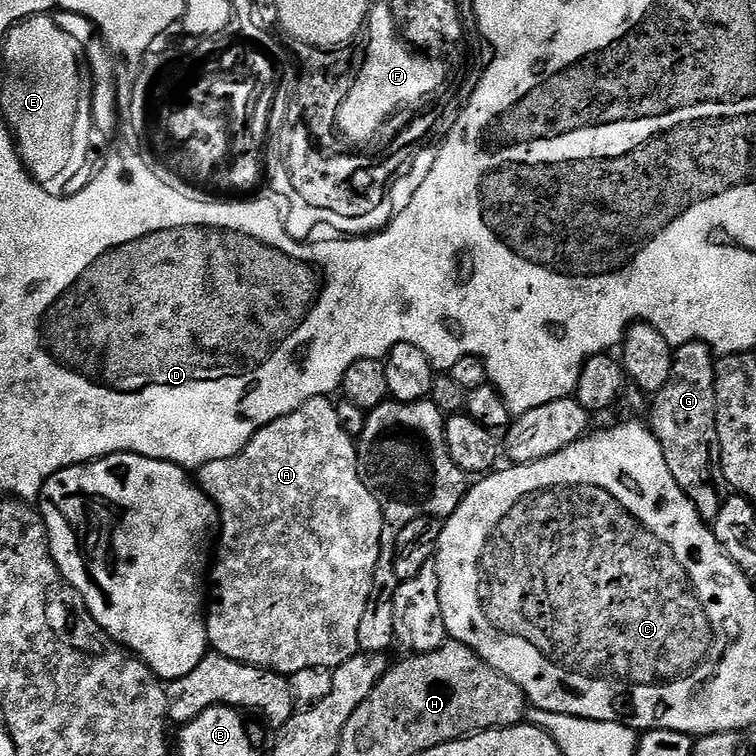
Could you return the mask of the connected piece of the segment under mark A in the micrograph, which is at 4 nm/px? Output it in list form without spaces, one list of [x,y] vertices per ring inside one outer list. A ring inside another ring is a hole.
[[[315,396],[313,400],[308,400],[302,406],[298,406],[298,410],[294,410],[290,414],[286,414],[266,426],[262,426],[252,435],[250,442],[246,442],[246,446],[236,456],[215,460],[209,464],[202,465],[202,467],[198,469],[198,483],[200,488],[216,506],[218,513],[218,533],[220,532],[220,545],[216,548],[216,561],[214,561],[213,564],[211,561],[210,564],[210,599],[206,604],[208,643],[211,651],[215,653],[215,655],[225,656],[234,662],[252,664],[256,668],[271,668],[273,672],[293,674],[300,670],[310,670],[311,668],[334,670],[339,664],[346,662],[351,656],[355,656],[360,652],[360,647],[358,646],[358,625],[362,622],[363,612],[366,611],[366,602],[370,602],[370,590],[374,586],[374,570],[380,561],[380,543],[382,542],[382,530],[384,529],[384,509],[378,502],[378,498],[374,498],[374,494],[370,494],[370,490],[366,490],[366,482],[362,482],[358,458],[356,457],[356,446],[357,441],[350,434],[346,434],[346,430],[342,430],[341,424],[338,423],[336,404],[327,396]]]

